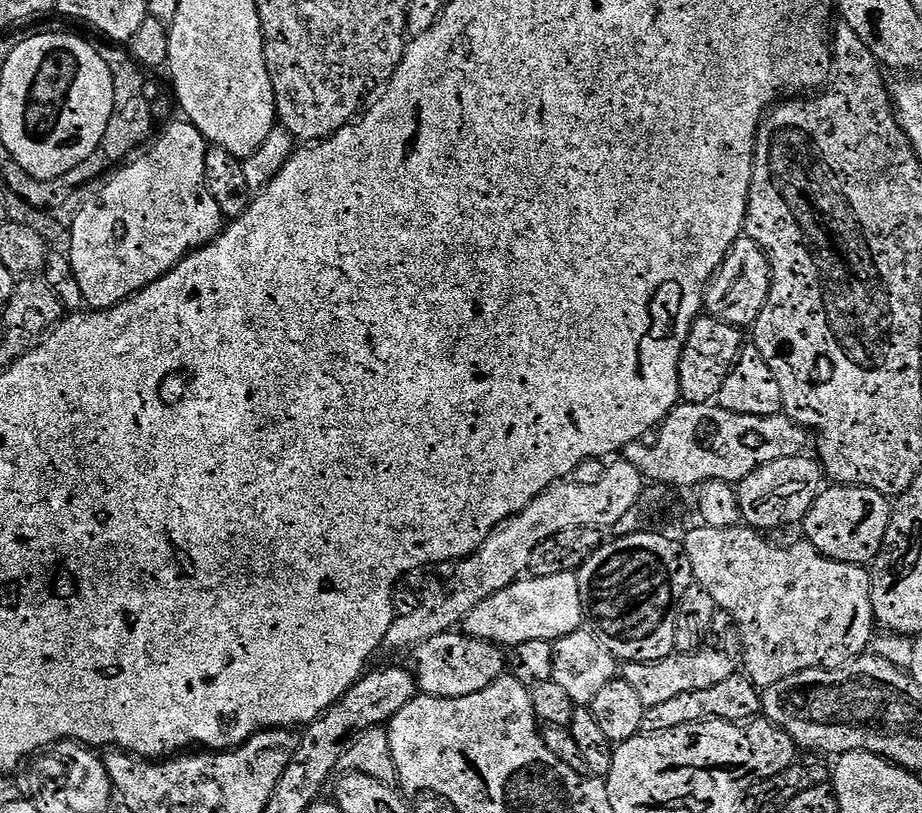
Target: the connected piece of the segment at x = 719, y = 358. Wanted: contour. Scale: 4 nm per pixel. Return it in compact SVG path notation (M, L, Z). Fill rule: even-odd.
M704 314L695 320L688 335L688 341L680 355L679 386L681 399L692 405L709 405L720 393L732 368L735 367L742 349L741 329L713 320Z

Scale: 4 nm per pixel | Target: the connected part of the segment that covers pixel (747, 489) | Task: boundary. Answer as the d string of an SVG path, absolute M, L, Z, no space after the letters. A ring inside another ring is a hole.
M807 455L802 457L784 458L754 470L738 484L740 514L743 523L753 530L768 534L771 528L776 528L780 520L788 524L792 520L792 512L797 518L803 517L812 502L825 491L826 473L815 459Z

